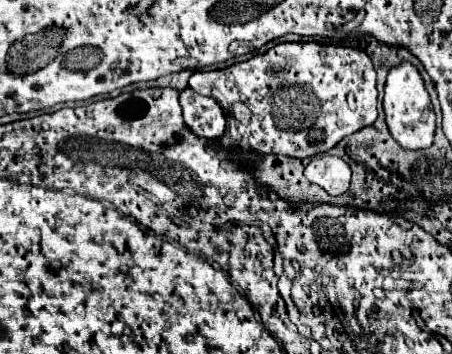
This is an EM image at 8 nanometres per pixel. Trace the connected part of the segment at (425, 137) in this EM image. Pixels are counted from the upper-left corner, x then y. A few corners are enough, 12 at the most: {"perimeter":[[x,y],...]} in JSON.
{"perimeter":[[413,63],[389,71],[383,109],[403,149],[433,143],[435,111]]}

